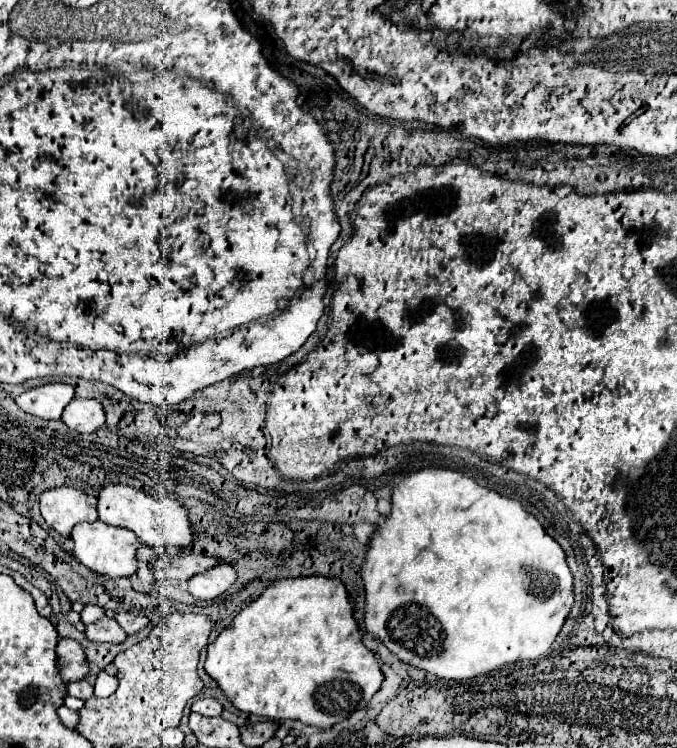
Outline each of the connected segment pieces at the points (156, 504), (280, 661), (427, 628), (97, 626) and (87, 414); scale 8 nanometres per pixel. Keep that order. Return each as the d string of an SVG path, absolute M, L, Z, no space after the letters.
M107 486L99 494L99 504L97 504L99 520L105 524L121 526L127 530L133 530L139 540L151 548L187 548L195 540L195 530L189 520L189 510L171 498L155 498L151 494L145 494L141 490L135 490L131 486Z
M307 576L307 578L289 578L289 580L281 580L275 582L273 586L269 586L255 602L251 602L247 608L243 608L235 620L217 636L217 640L207 648L207 660L205 660L205 672L219 684L219 688L223 690L223 694L229 698L229 702L247 714L257 714L257 716L265 716L269 720L297 720L305 726L315 726L315 728L329 728L337 722L343 722L345 718L349 718L351 712L355 710L363 710L369 706L373 694L381 688L385 676L379 668L379 660L377 654L373 654L369 648L363 646L361 642L361 634L359 628L355 624L353 618L353 608L347 596L347 590L343 586L341 580L337 578L323 578L323 576Z
M423 468L415 474L409 474L393 488L391 498L391 514L379 524L365 562L361 566L361 576L365 582L365 628L373 632L397 658L403 662L421 668L437 678L443 680L471 680L475 676L487 674L493 668L503 668L521 660L537 660L541 658L551 644L555 642L557 634L561 632L571 608L573 608L573 574L567 566L567 558L563 548L543 530L539 520L529 514L517 500L501 496L489 488L481 488L475 480L467 478L455 470L443 468Z
M101 618L95 624L89 624L85 630L89 640L99 640L97 644L121 644L127 640L127 634L117 626L113 618Z
M73 398L69 406L65 408L65 414L61 418L71 430L77 432L95 432L105 426L105 410L101 402L97 400L85 400L85 398Z

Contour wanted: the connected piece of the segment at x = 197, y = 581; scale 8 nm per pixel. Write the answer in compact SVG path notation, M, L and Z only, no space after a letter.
M221 564L203 574L197 574L189 580L189 592L197 600L215 600L225 590L229 590L237 580L237 572L229 564Z

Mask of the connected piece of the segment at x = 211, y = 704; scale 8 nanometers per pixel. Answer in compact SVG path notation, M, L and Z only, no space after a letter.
M201 698L201 700L195 700L193 702L191 712L203 714L203 716L221 716L223 706L215 698Z

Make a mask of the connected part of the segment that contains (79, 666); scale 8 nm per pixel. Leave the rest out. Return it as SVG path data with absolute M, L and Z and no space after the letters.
M61 638L59 640L57 660L59 660L59 674L61 674L61 678L65 682L83 680L87 676L87 672L89 672L83 648L71 638Z

